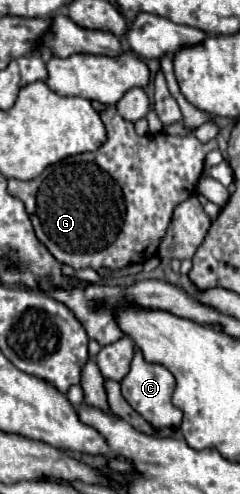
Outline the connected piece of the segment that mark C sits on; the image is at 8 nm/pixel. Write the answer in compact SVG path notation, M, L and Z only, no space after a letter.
M136 349L134 357L132 357L132 363L130 363L130 373L120 383L122 383L122 395L124 395L124 399L148 423L152 423L158 429L162 429L162 427L174 427L174 429L178 429L180 427L180 423L182 423L182 411L172 405L172 393L174 393L174 387L176 387L176 379L174 379L174 375L164 365L144 361L144 355L140 353L140 349Z

